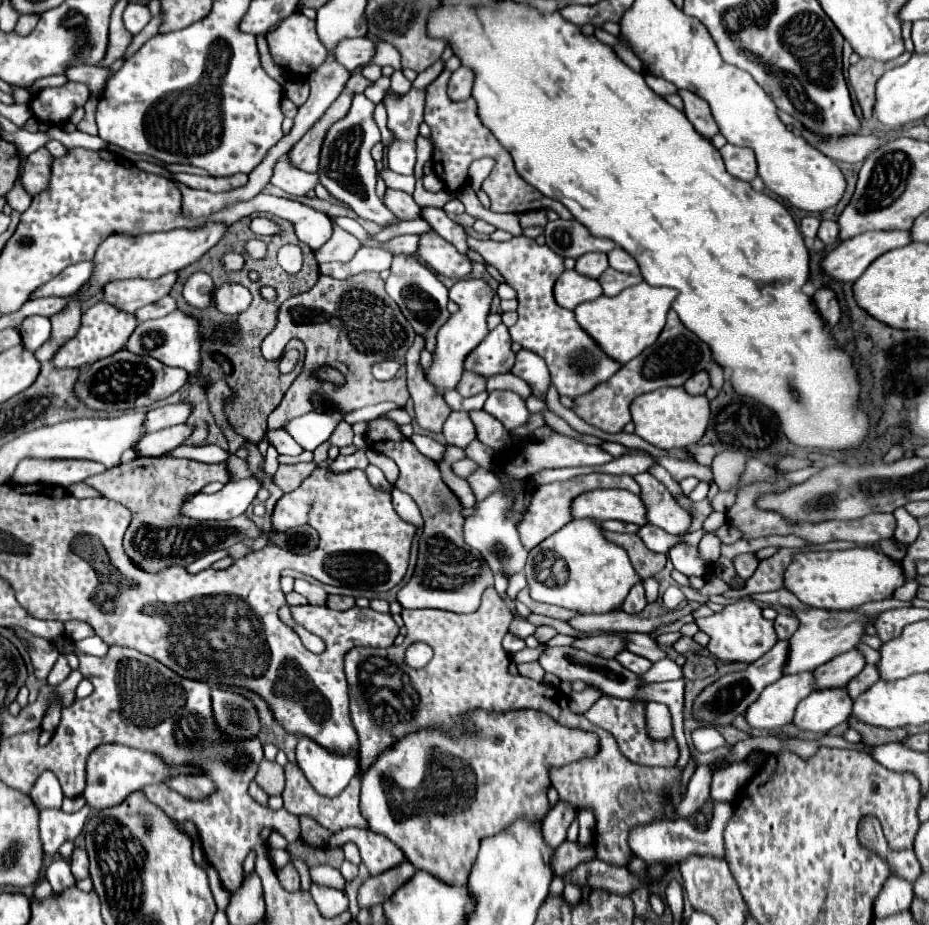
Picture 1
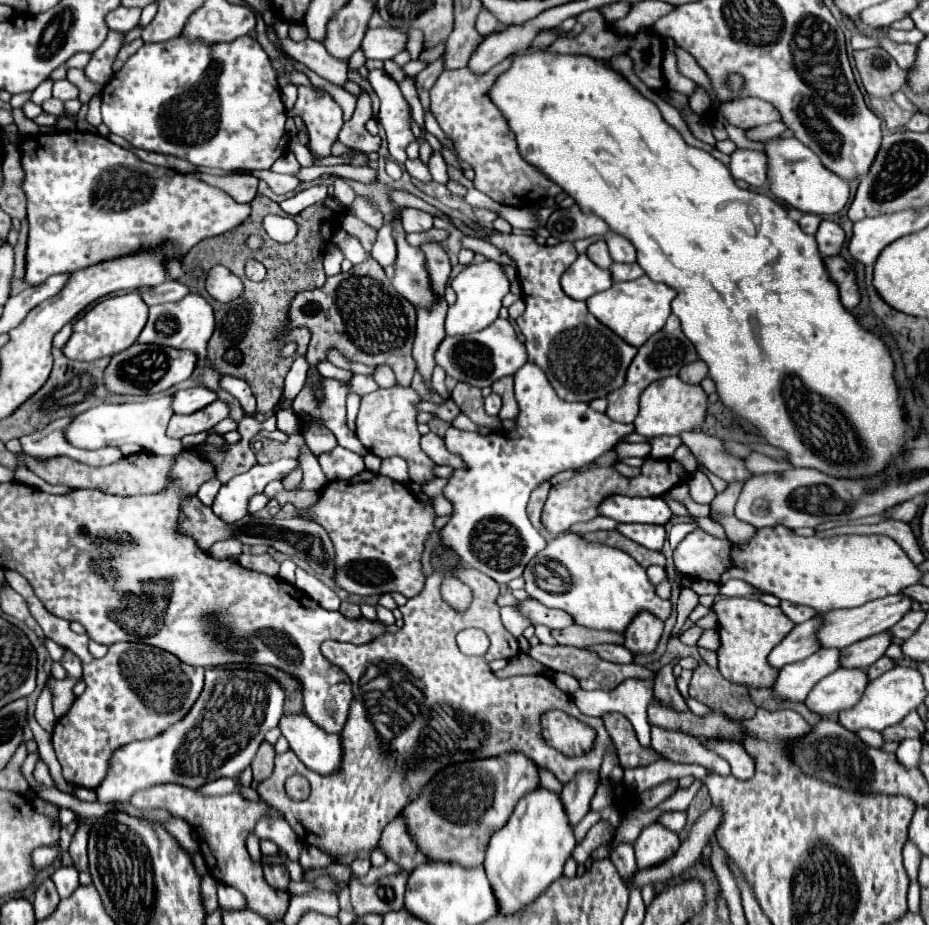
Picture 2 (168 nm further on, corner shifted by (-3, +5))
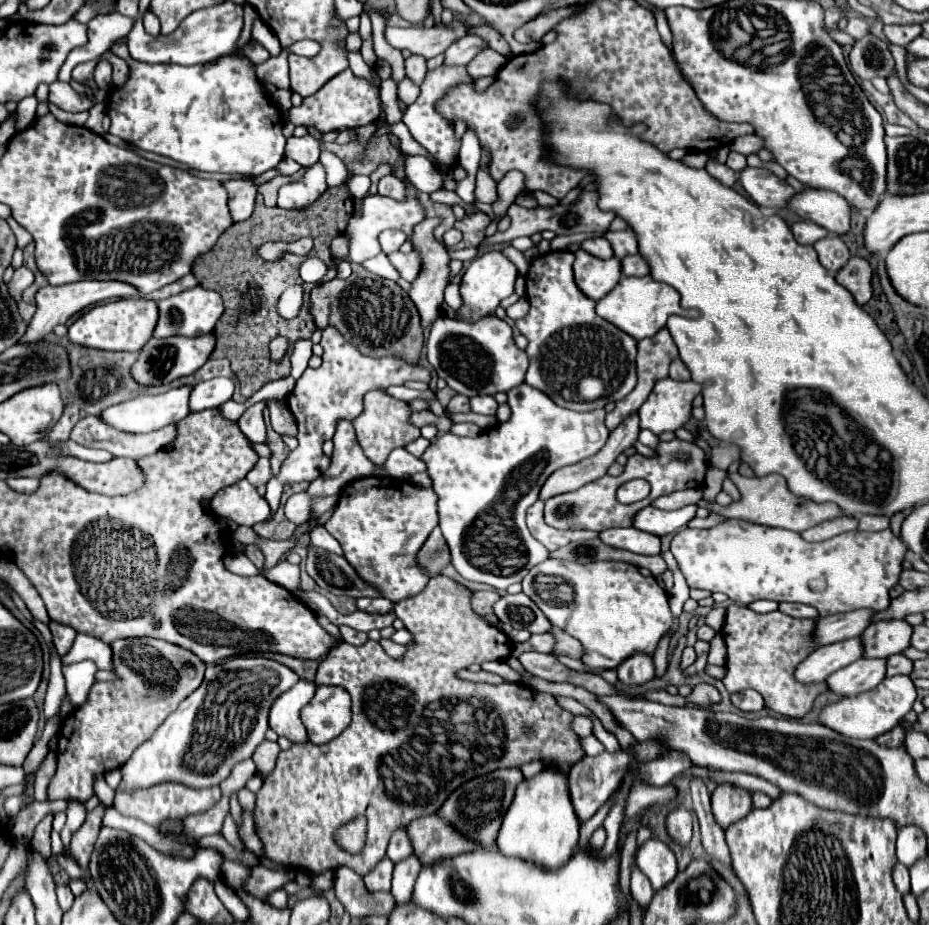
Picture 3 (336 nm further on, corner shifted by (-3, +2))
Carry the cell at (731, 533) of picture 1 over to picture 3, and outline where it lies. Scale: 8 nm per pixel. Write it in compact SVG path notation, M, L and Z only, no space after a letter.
M610 528L602 530L598 538L612 546L612 548L622 548L630 550L634 554L660 554L661 539L654 534L644 534L642 530L636 528Z

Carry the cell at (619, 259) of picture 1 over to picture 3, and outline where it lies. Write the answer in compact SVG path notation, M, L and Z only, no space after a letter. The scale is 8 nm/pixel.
M630 228L620 230L620 232L608 232L606 238L612 244L614 254L618 254L618 258L624 258L626 254L638 252L638 238L636 238L634 230L630 230Z

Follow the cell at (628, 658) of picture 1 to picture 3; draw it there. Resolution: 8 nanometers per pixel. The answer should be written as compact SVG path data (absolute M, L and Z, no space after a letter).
M552 626L548 632L550 632L550 634L554 636L554 640L556 640L556 644L554 644L554 648L552 648L552 654L554 654L554 656L578 658L578 654L582 654L582 644L580 644L578 640L570 638L564 630Z

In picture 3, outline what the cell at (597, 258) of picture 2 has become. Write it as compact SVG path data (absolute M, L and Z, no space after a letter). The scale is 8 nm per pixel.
M602 236L602 238L592 238L592 240L584 240L582 242L582 248L598 258L612 258L614 252L612 252L612 246L610 242Z

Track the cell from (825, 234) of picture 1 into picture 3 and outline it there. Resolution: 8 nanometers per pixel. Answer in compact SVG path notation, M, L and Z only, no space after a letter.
M826 236L826 238L822 238L822 242L814 244L814 250L818 252L820 264L830 274L838 274L838 270L850 260L850 252L848 252L846 244L842 242L842 238Z

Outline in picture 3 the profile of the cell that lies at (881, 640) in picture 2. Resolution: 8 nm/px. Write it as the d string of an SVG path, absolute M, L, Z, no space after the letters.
M882 620L870 624L864 634L864 656L866 658L888 658L904 652L910 646L912 626L906 620Z

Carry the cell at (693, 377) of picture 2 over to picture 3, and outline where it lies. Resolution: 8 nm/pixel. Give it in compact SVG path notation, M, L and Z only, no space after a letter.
M674 360L670 364L670 378L672 380L690 380L690 372L686 370L686 366L684 366L682 360Z

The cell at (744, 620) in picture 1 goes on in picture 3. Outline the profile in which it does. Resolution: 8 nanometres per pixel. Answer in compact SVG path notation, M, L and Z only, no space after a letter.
M732 604L726 608L726 620L722 626L722 638L728 648L726 658L726 678L722 680L728 692L738 692L752 688L762 694L766 708L786 716L802 718L812 702L828 690L826 682L820 684L802 684L794 678L796 666L812 654L814 644L814 626L816 618L792 618L780 610L758 614L744 604Z

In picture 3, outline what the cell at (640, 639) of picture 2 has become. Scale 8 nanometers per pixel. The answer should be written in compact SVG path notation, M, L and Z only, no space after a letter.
M638 654L638 656L622 662L622 666L618 666L616 672L618 672L618 680L622 684L644 684L654 678L654 662L652 662L652 658Z

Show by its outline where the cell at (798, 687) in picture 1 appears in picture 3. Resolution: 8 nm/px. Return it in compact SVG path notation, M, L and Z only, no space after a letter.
M848 638L842 642L834 642L830 646L820 646L814 650L798 668L796 678L800 682L822 682L838 668L862 658L862 638Z

